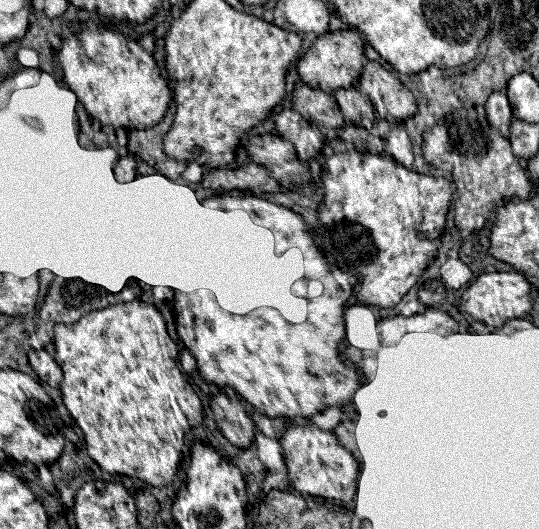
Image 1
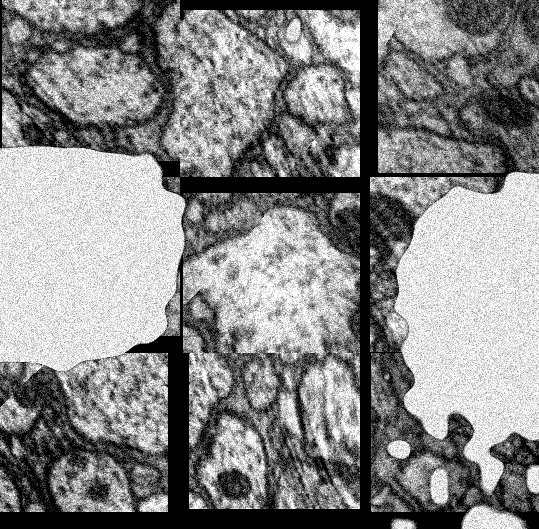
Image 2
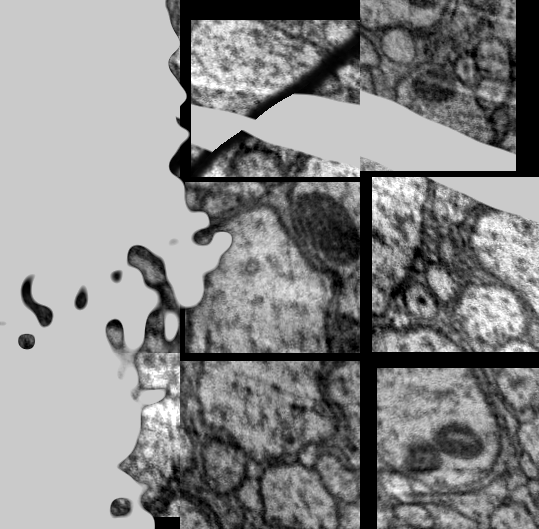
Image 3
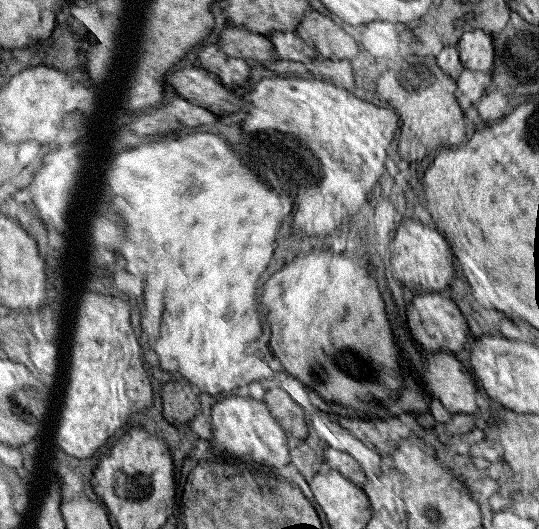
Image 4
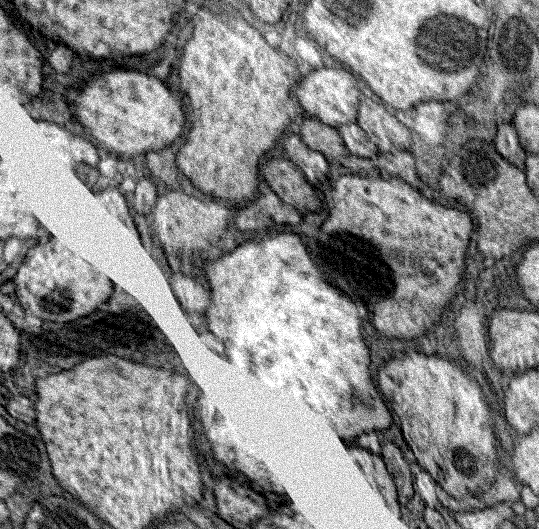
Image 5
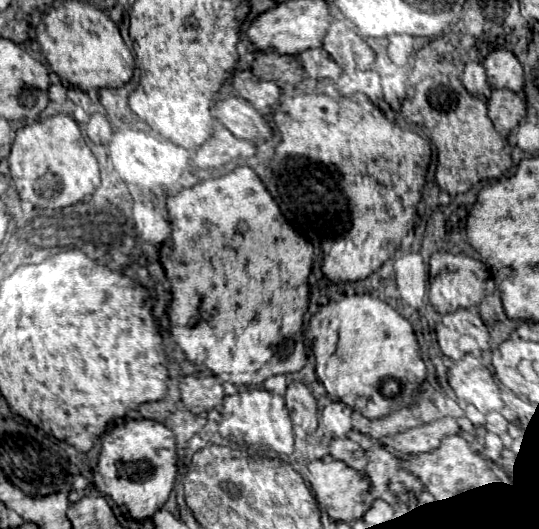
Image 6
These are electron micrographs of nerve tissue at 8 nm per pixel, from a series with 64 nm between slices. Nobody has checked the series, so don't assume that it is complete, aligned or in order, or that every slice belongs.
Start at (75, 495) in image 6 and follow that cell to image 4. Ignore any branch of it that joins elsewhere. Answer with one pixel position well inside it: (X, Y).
(72, 488)

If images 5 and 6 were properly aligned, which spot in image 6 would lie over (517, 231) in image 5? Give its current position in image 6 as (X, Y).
(473, 166)

